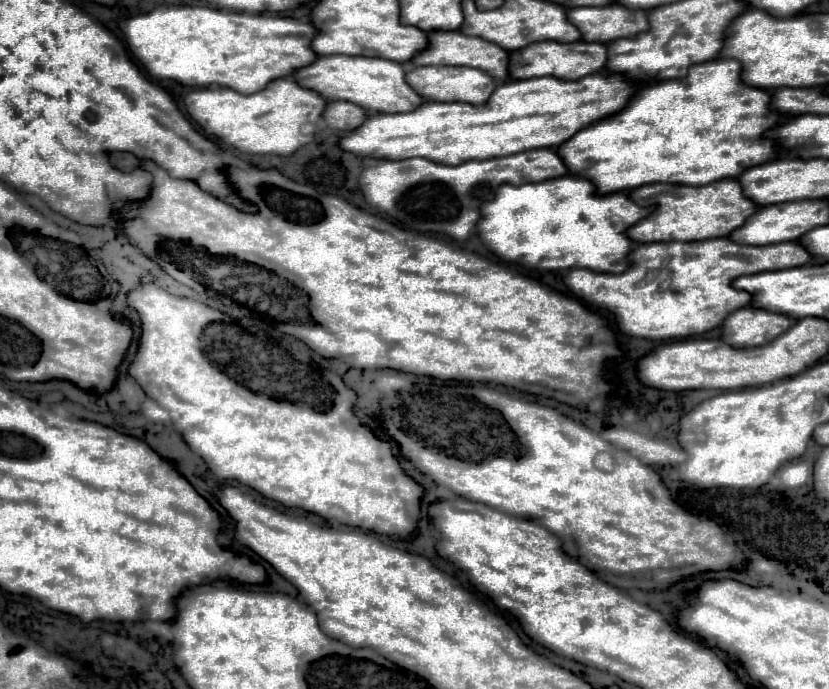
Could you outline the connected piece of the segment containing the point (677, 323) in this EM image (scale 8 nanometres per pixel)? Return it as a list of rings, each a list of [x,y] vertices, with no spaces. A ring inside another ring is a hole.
[[[711,238],[701,242],[653,242],[639,244],[631,252],[631,268],[623,274],[601,274],[585,268],[575,268],[567,274],[567,288],[581,300],[591,302],[597,308],[607,308],[615,314],[619,330],[627,336],[647,338],[647,340],[669,340],[669,338],[689,338],[709,332],[723,324],[727,314],[751,304],[751,294],[733,288],[733,280],[743,274],[757,274],[765,270],[783,270],[793,266],[805,266],[811,262],[809,254],[797,246],[797,242],[781,242],[777,246],[741,246],[729,242],[729,238]]]

